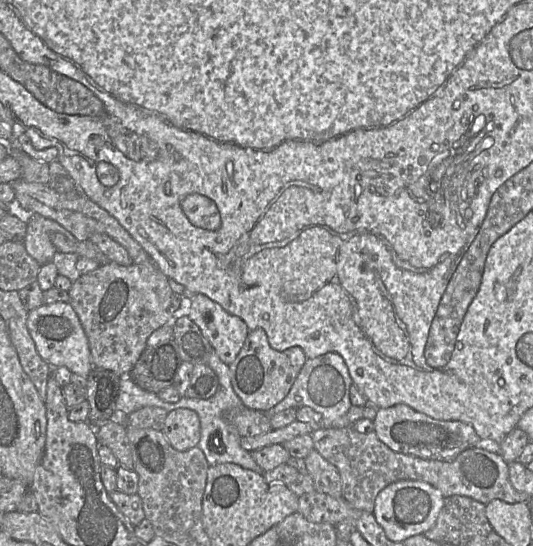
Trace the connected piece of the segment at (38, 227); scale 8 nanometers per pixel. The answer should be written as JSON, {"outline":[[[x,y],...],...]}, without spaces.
{"outline":[[[25,214],[27,216],[27,233],[24,246],[27,253],[40,266],[52,262],[56,248],[50,241],[50,234],[59,232],[67,239],[76,239],[70,232],[65,231],[56,221],[39,214]]]}

